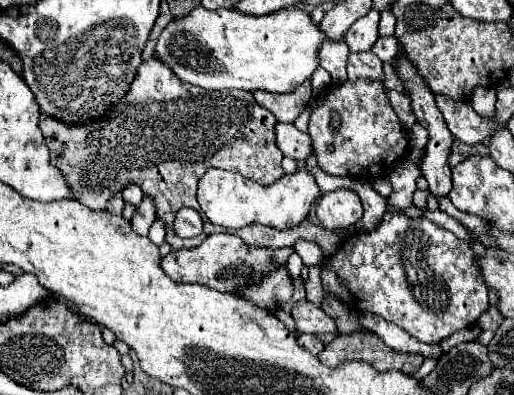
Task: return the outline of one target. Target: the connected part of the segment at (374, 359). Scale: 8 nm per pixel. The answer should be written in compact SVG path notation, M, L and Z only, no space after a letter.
M354 331L348 335L340 333L336 339L332 339L318 359L328 367L336 367L340 361L366 361L378 371L398 369L404 373L414 373L420 369L424 355L394 351L372 331Z

